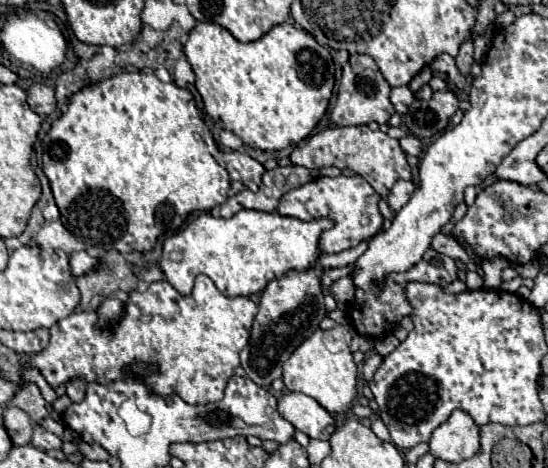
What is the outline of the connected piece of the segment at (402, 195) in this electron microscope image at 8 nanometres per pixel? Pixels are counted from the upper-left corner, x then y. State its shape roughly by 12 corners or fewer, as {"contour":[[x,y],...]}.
{"contour":[[397,180],[387,202],[399,212],[417,190],[411,180]]}

